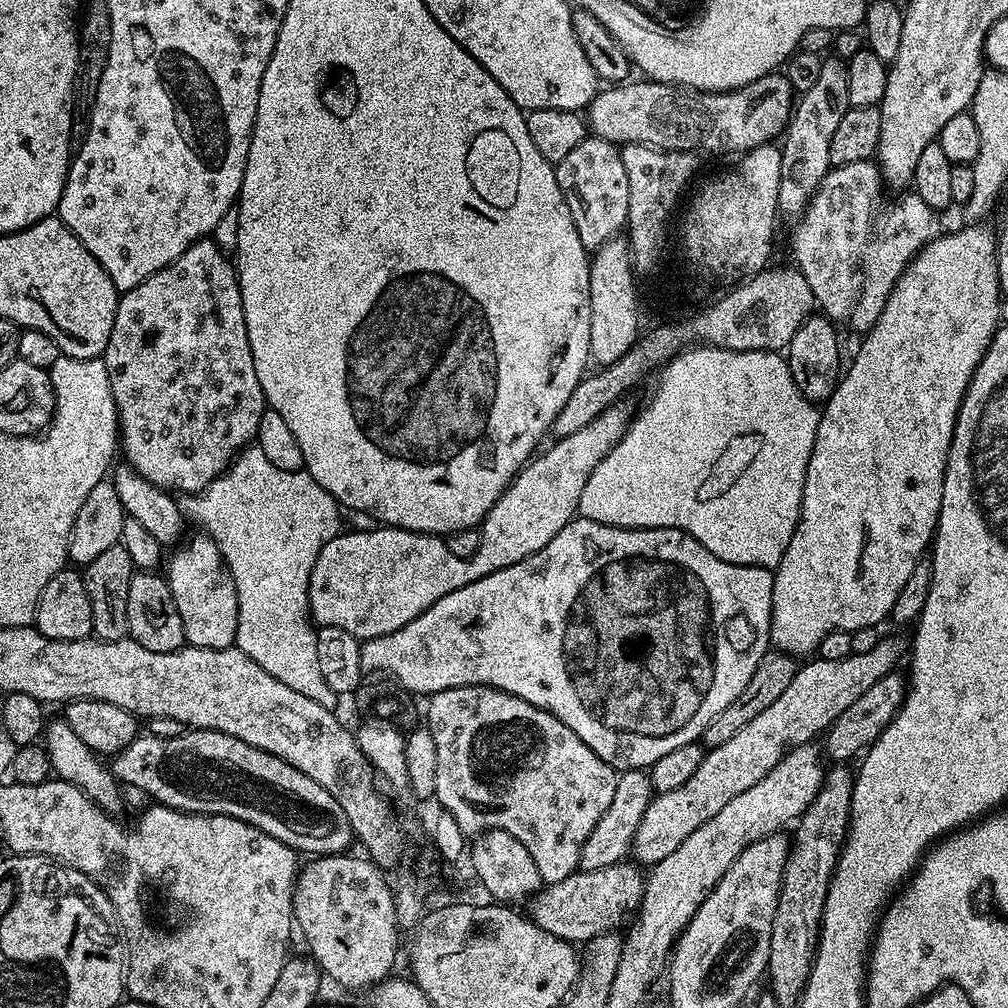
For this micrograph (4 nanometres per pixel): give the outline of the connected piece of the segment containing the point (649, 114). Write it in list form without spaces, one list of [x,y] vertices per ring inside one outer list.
[[[779,71],[769,72],[746,86],[735,88],[733,92],[700,92],[697,88],[681,88],[679,84],[663,84],[647,78],[640,78],[637,84],[632,83],[620,82],[597,91],[586,109],[586,123],[591,135],[601,136],[617,146],[641,144],[663,152],[713,152],[716,156],[723,152],[743,154],[752,148],[773,143],[788,127],[794,107],[792,84]]]

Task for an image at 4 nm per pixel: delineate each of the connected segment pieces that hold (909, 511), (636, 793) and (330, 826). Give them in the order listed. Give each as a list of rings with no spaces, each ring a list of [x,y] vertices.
[[[968,226],[957,232],[945,231],[931,240],[918,255],[912,259],[907,270],[898,278],[878,322],[869,332],[863,333],[860,349],[852,360],[852,365],[843,369],[840,381],[836,383],[834,394],[823,405],[818,422],[818,434],[814,438],[814,450],[810,454],[810,462],[806,470],[804,497],[800,503],[800,517],[796,523],[794,534],[790,538],[790,546],[786,546],[786,554],[782,554],[782,562],[775,568],[772,577],[772,635],[771,643],[779,651],[788,653],[793,658],[804,658],[819,649],[822,638],[828,632],[854,633],[860,628],[876,628],[883,620],[889,619],[894,601],[902,594],[902,586],[914,574],[914,566],[921,563],[920,556],[929,551],[936,535],[936,523],[942,506],[942,486],[944,471],[948,461],[950,442],[954,434],[954,426],[958,418],[958,410],[962,406],[962,398],[972,381],[978,362],[986,354],[990,342],[996,336],[997,328],[1001,327],[1000,301],[1002,293],[998,282],[998,266],[996,265],[997,233],[984,226]]]
[[[624,770],[617,775],[614,799],[610,806],[606,806],[606,814],[598,818],[598,826],[594,826],[590,838],[586,838],[580,851],[579,871],[602,870],[611,864],[621,863],[629,855],[638,822],[642,822],[642,814],[646,814],[646,806],[650,806],[653,795],[647,771]]]
[[[188,730],[180,737],[156,737],[151,734],[140,734],[137,735],[135,740],[130,742],[130,746],[126,746],[111,757],[110,767],[113,776],[120,781],[121,785],[128,787],[129,784],[130,787],[137,788],[138,791],[145,792],[148,796],[153,796],[156,799],[153,801],[157,805],[165,808],[176,808],[179,812],[198,812],[202,816],[229,816],[230,818],[245,820],[252,828],[262,830],[270,838],[278,838],[278,842],[295,848],[297,853],[300,854],[304,854],[304,852],[312,852],[308,854],[344,854],[351,849],[348,847],[354,844],[352,827],[348,824],[348,819],[342,810],[342,806],[338,806],[338,802],[334,802],[334,794],[330,794],[330,790],[318,786],[318,782],[314,782],[314,778],[306,778],[306,774],[302,774],[302,770],[290,766],[282,758],[278,758],[269,752],[264,752],[261,748],[250,746],[230,734],[206,732],[203,730]]]

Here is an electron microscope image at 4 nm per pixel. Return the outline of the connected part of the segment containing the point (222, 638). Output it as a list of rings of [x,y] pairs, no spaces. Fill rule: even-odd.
[[[199,534],[192,541],[181,543],[172,557],[167,557],[166,579],[170,586],[170,594],[174,598],[174,606],[178,606],[178,615],[182,617],[182,630],[185,641],[194,648],[231,648],[236,642],[238,630],[238,594],[234,590],[232,575],[224,564],[218,546],[207,534]]]

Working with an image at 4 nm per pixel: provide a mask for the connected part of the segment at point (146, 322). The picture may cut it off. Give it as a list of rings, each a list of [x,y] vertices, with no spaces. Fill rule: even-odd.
[[[211,238],[195,240],[185,252],[174,258],[174,262],[162,266],[162,270],[150,274],[146,282],[138,282],[138,286],[120,296],[114,314],[114,330],[110,330],[110,342],[102,359],[116,403],[118,444],[122,449],[122,456],[124,452],[123,459],[154,486],[173,494],[181,494],[180,492],[198,494],[203,488],[210,486],[210,482],[218,479],[237,455],[255,441],[258,422],[262,422],[266,401],[262,394],[262,386],[258,386],[258,374],[254,374],[254,358],[250,354],[250,338],[246,334],[246,314],[242,310],[240,280],[236,277],[233,261],[216,245],[215,240]]]

